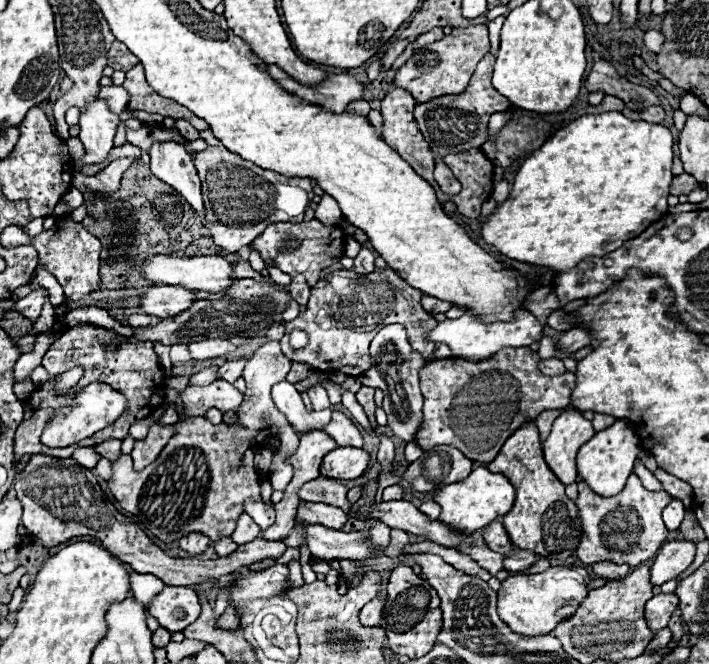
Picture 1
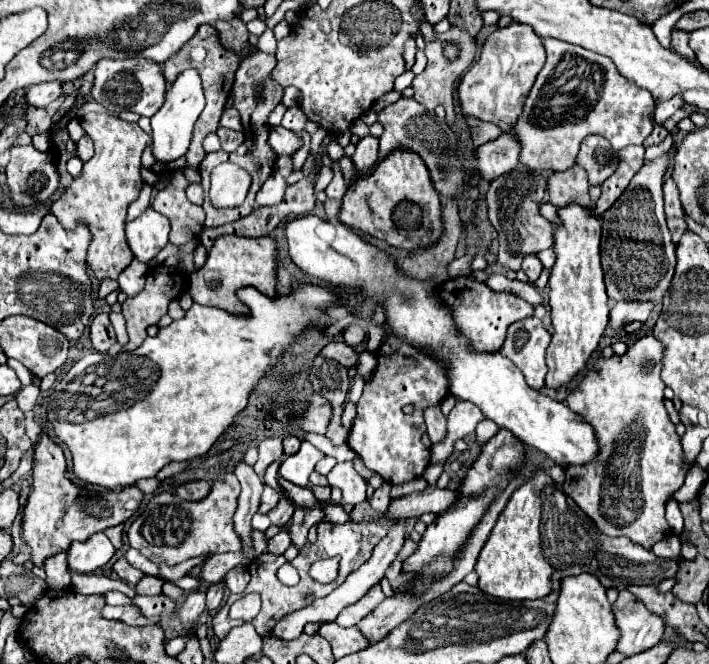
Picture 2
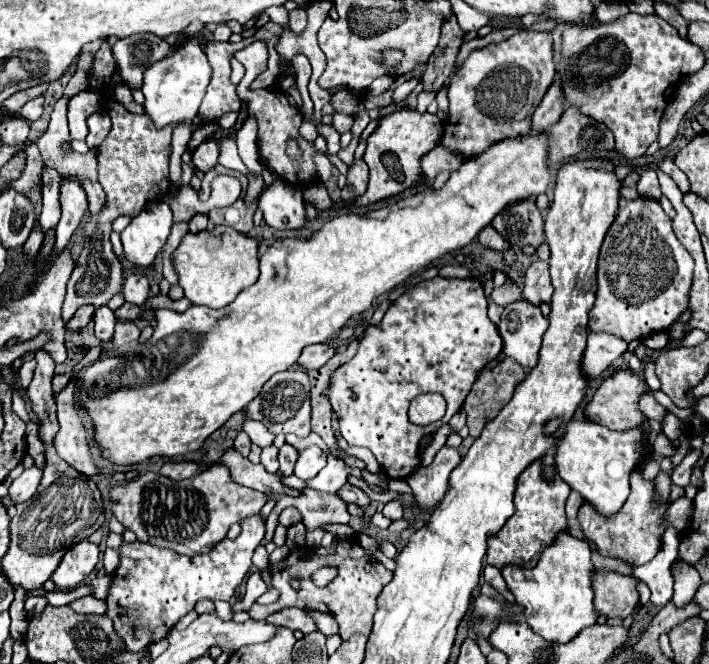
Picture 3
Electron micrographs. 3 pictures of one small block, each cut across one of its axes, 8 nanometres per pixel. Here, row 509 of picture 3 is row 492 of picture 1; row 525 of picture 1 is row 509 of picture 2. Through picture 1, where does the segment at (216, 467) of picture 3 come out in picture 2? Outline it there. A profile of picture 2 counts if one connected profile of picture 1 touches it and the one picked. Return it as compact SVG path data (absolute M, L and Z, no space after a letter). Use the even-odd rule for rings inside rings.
M226 472L224 476L212 482L212 490L206 498L198 502L182 500L170 492L156 492L140 516L132 522L126 536L132 548L140 550L152 562L168 562L176 564L202 554L216 552L240 552L242 538L234 530L234 512L236 500L240 494L240 484L234 472Z

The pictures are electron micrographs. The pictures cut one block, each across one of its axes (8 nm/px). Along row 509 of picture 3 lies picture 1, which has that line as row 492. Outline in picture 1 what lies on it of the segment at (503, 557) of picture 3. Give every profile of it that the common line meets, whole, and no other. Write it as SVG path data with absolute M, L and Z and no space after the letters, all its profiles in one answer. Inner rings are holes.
M534 422L522 424L502 446L498 456L488 464L492 472L502 472L516 488L512 512L502 520L510 540L518 548L534 550L540 558L568 558L580 542L580 518L576 504L566 498L564 484L546 466L542 442Z

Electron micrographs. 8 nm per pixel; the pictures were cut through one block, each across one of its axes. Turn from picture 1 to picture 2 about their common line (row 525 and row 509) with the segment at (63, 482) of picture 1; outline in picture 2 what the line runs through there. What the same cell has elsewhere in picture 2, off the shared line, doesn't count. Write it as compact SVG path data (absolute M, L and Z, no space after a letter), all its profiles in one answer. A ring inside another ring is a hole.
M42 432L40 440L34 446L32 492L22 516L22 538L26 546L30 546L30 562L34 566L44 566L46 558L68 550L70 542L86 540L96 532L126 522L138 510L140 500L142 492L136 486L122 488L118 492L110 490L102 496L86 496L82 488L66 476L66 456L60 444L56 444L46 432Z

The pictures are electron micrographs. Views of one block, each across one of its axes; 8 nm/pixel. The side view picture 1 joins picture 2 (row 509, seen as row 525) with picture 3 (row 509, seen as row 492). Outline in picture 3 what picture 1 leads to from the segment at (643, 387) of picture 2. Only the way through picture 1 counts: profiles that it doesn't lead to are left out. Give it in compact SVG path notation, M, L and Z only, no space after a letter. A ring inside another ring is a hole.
M638 464L638 468L634 468L634 472L630 474L630 496L626 504L618 510L618 516L602 516L584 502L578 510L578 520L584 536L598 546L598 552L602 556L612 556L632 566L642 566L650 562L660 550L660 544L656 544L656 540L660 542L666 530L666 510L668 502L658 504L658 500L654 500L654 480L646 480L642 476L642 464Z

